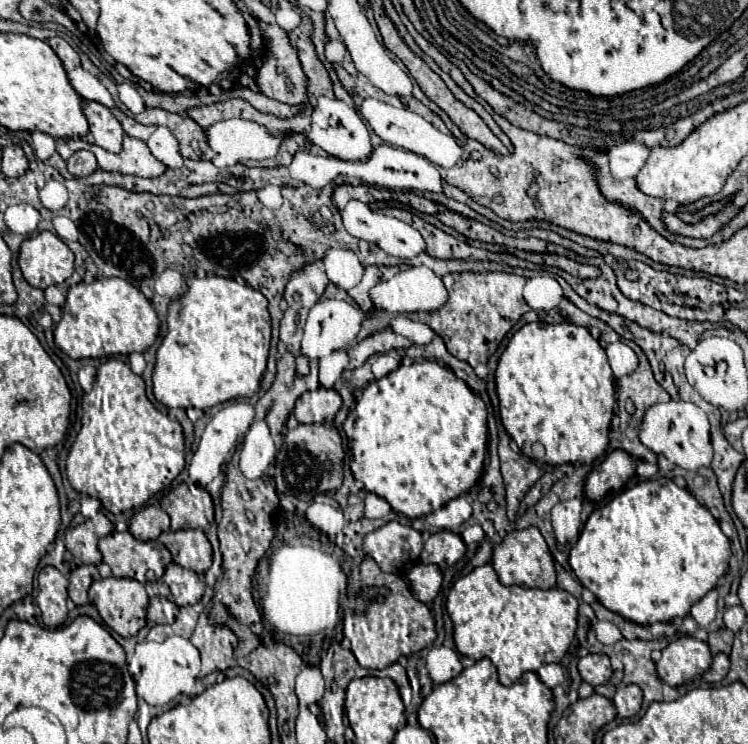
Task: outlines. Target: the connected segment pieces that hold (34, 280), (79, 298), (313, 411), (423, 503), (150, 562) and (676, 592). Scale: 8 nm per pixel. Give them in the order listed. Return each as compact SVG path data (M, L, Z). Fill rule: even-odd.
M41 231L21 243L19 267L29 285L45 289L59 285L73 275L73 253L51 231Z
M101 277L93 283L77 283L69 289L63 319L55 327L55 343L71 359L101 359L109 355L143 353L159 333L159 319L151 301L131 283L119 277Z
M319 387L303 393L295 403L295 417L299 423L325 423L333 421L341 409L341 395L335 389Z
M433 361L401 365L389 377L371 383L343 429L351 445L349 465L355 479L411 519L465 495L487 455L485 403L451 369Z
M113 531L99 541L103 561L111 567L115 577L131 577L139 583L161 578L171 561L169 550L157 541L137 541L129 531ZM147 573L153 575L147 577Z
M667 477L639 481L607 505L595 509L569 553L569 565L581 585L587 587L603 607L637 625L685 617L691 605L709 593L719 577L725 575L729 559L731 543L723 535L719 521L687 489L677 487Z

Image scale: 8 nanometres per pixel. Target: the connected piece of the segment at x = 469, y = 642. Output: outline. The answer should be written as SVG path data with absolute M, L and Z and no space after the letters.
M481 565L455 581L445 605L455 625L457 649L471 659L491 659L503 685L513 685L523 673L537 671L545 663L559 663L577 629L579 603L571 593L505 587L491 565Z

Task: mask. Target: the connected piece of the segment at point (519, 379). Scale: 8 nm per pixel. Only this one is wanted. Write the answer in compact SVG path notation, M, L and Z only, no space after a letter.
M527 323L511 337L507 349L499 357L497 365L497 395L499 395L499 415L503 427L517 443L517 447L529 457L531 445L535 441L543 443L547 449L549 465L581 463L591 465L609 443L609 427L613 419L615 405L615 377L607 361L605 349L585 327L573 323Z

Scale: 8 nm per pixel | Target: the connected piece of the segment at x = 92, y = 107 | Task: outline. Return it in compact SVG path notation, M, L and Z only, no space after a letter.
M83 101L83 113L89 121L89 133L95 141L95 145L107 149L107 151L121 151L123 145L123 129L115 115L101 103L95 101Z

